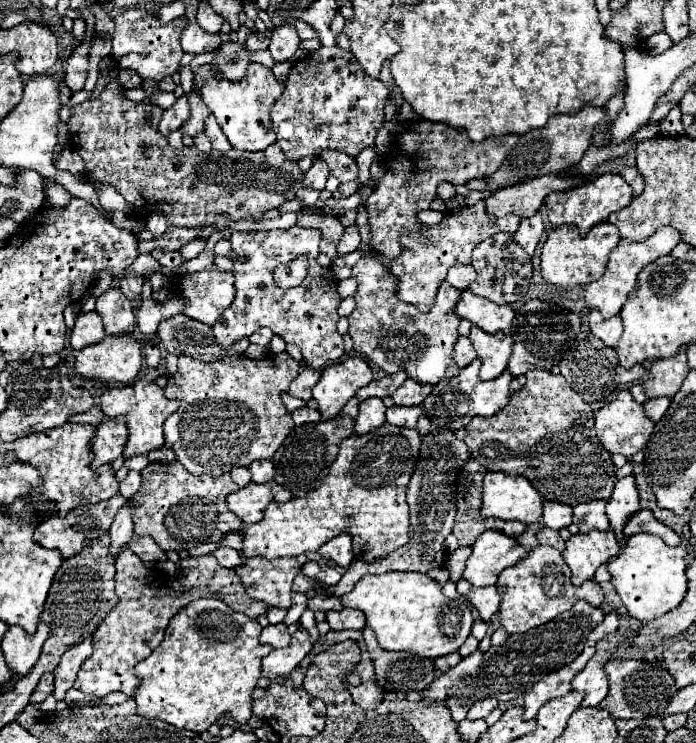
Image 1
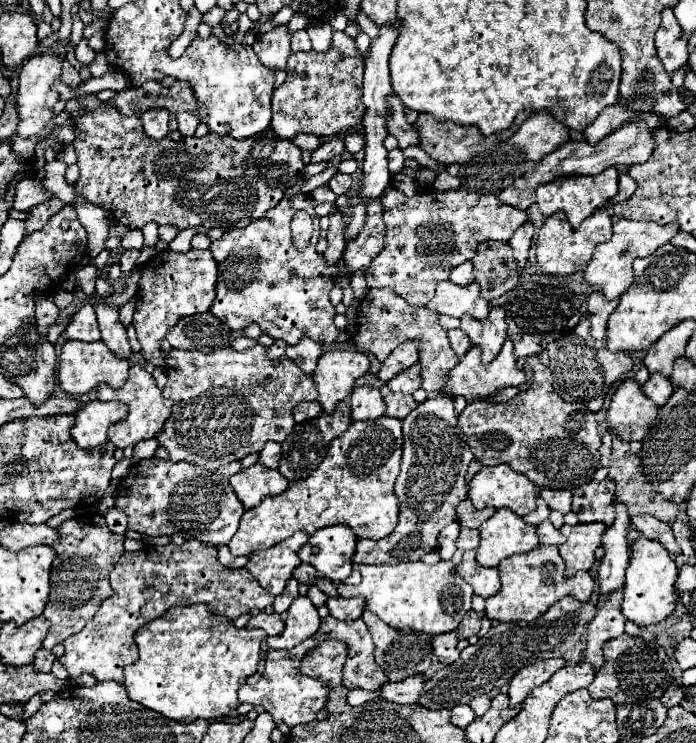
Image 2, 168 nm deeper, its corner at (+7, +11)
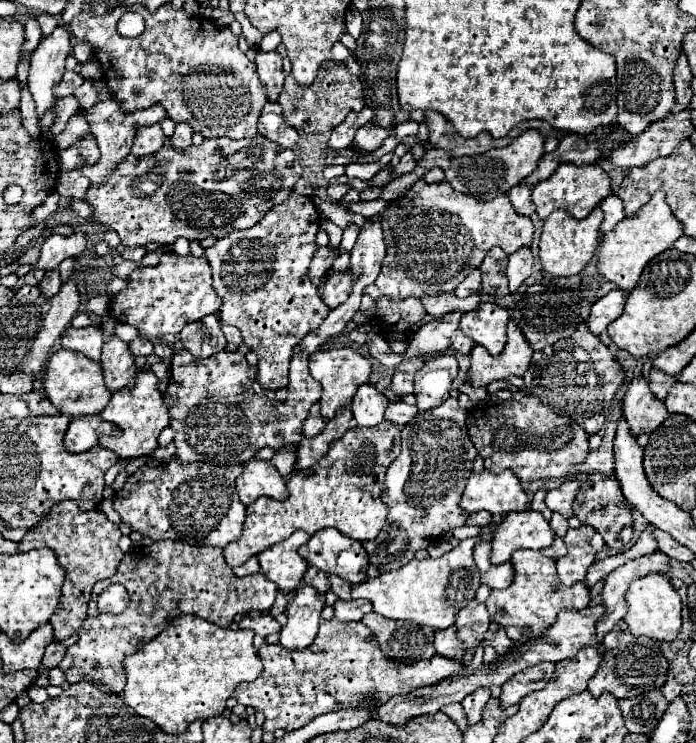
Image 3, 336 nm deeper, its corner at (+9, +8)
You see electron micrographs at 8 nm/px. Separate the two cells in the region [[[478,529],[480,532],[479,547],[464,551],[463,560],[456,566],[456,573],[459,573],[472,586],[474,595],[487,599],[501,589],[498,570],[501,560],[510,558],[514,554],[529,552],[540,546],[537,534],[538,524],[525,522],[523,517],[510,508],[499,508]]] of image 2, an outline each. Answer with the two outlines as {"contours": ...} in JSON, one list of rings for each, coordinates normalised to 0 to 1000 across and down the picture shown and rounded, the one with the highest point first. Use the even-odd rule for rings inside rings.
{"contours":[[[[733,684],[713,685],[687,712],[690,732],[684,739],[684,758],[690,763],[717,763],[720,754],[776,735],[773,705],[754,703]]],[[[684,739],[667,742],[665,754],[655,762],[655,771],[678,789],[681,801],[694,802],[695,806],[720,793],[716,763],[690,763],[684,758]]]]}

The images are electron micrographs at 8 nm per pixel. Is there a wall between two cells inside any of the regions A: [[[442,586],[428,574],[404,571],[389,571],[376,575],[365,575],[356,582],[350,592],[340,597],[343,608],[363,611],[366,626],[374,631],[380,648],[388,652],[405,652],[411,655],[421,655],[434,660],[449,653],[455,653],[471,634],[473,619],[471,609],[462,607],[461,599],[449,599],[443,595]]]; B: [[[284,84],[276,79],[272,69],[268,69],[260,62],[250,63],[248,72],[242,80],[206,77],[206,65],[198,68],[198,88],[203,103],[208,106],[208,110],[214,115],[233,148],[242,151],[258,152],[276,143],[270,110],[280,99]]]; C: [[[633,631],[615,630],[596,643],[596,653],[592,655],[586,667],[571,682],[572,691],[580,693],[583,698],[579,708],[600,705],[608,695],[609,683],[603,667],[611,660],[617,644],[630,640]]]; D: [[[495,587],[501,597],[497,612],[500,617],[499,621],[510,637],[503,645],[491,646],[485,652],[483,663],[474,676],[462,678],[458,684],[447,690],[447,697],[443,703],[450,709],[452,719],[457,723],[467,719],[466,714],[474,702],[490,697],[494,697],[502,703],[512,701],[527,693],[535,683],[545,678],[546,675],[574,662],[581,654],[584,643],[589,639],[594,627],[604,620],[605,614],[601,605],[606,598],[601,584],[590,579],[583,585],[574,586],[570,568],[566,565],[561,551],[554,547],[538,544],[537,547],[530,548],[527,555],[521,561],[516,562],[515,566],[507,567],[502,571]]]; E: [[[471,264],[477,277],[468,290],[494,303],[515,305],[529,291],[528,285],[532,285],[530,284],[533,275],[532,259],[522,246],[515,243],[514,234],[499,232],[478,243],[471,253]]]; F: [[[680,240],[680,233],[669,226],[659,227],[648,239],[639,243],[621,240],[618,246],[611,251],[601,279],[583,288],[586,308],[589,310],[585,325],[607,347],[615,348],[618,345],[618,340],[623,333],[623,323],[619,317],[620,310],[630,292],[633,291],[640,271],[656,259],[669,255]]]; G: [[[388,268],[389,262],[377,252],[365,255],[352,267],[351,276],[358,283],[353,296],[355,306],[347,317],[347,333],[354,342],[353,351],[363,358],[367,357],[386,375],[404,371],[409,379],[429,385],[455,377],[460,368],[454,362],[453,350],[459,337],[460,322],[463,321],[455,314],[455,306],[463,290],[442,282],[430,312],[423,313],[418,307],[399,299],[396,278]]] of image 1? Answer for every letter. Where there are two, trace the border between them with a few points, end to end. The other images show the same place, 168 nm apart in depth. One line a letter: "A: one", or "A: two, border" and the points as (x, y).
A: one
B: one
C: one
D: two, border (600, 607), (580, 599), (547, 622), (523, 632), (510, 634)
E: one
F: two, border (589, 310), (595, 308), (604, 317), (618, 315)
G: one

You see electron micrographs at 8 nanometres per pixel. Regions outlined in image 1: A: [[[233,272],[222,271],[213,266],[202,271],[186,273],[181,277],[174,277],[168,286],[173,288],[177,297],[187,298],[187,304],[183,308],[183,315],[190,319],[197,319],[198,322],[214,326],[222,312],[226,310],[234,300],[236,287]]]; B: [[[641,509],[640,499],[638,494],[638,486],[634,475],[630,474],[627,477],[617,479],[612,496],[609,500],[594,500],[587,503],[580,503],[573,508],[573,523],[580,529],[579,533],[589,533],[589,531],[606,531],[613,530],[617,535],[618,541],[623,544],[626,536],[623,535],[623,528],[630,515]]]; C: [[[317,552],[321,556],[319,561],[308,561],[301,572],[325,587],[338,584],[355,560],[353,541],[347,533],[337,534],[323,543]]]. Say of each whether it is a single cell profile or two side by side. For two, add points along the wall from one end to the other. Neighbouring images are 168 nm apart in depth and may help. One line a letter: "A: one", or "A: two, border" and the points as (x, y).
A: one
B: two, border (607, 500), (604, 512), (610, 528)
C: one

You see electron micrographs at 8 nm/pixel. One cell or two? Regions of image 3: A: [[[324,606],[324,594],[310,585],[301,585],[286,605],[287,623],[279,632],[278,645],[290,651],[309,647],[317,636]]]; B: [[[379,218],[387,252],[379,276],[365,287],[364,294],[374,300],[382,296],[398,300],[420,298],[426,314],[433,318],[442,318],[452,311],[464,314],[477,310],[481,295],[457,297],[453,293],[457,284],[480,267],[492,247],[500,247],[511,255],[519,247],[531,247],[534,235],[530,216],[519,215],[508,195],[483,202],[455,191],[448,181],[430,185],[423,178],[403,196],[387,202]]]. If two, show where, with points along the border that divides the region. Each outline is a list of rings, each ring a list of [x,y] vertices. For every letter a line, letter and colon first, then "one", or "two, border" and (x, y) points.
A: one
B: two, border (452, 292), (423, 295), (420, 298)

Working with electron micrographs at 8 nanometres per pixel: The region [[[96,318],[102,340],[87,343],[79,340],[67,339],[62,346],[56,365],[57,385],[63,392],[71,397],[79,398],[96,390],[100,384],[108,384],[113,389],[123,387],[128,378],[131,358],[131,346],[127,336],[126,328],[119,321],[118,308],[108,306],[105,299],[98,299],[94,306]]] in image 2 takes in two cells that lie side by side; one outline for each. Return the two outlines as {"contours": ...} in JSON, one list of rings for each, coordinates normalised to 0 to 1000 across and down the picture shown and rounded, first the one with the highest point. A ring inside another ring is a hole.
{"contours":[[[[141,402],[135,416],[147,450],[147,460],[165,479],[185,486],[190,476],[188,466],[185,466],[181,441],[171,432],[170,415],[155,412],[151,402]]],[[[96,456],[89,467],[80,491],[82,518],[102,534],[114,536],[118,530],[138,525],[144,517],[155,517],[162,524],[171,524],[180,517],[187,487],[159,475],[158,468],[154,468],[147,458],[125,462]]]]}

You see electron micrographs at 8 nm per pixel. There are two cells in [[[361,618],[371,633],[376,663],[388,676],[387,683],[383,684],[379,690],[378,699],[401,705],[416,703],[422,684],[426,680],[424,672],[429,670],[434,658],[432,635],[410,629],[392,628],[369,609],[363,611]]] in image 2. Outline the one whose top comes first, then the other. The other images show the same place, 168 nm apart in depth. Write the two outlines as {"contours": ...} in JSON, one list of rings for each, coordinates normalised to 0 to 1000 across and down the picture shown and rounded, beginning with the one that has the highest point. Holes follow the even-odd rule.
{"contours":[[[[530,820],[522,822],[519,829],[523,840],[533,852],[539,888],[543,896],[556,906],[557,917],[572,918],[595,907],[609,907],[622,891],[624,876],[621,871],[621,855],[612,851],[591,849],[589,847],[569,847],[559,843],[542,830]]],[[[595,907],[572,918],[556,917],[546,926],[543,941],[576,949],[598,946],[611,915],[609,907]]]]}

